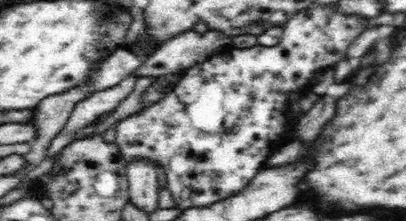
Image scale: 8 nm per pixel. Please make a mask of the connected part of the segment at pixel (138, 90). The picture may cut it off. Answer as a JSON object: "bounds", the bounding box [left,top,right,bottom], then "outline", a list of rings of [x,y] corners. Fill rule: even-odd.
{"bounds":[83,76,156,138],"outline":[[[150,76],[138,77],[137,81],[135,81],[133,91],[129,93],[129,97],[120,101],[113,113],[104,118],[102,122],[95,124],[95,127],[83,138],[88,138],[96,134],[101,135],[103,131],[107,130],[107,125],[116,125],[120,120],[142,111],[143,97],[146,89],[155,82],[155,79],[156,78]]]}

